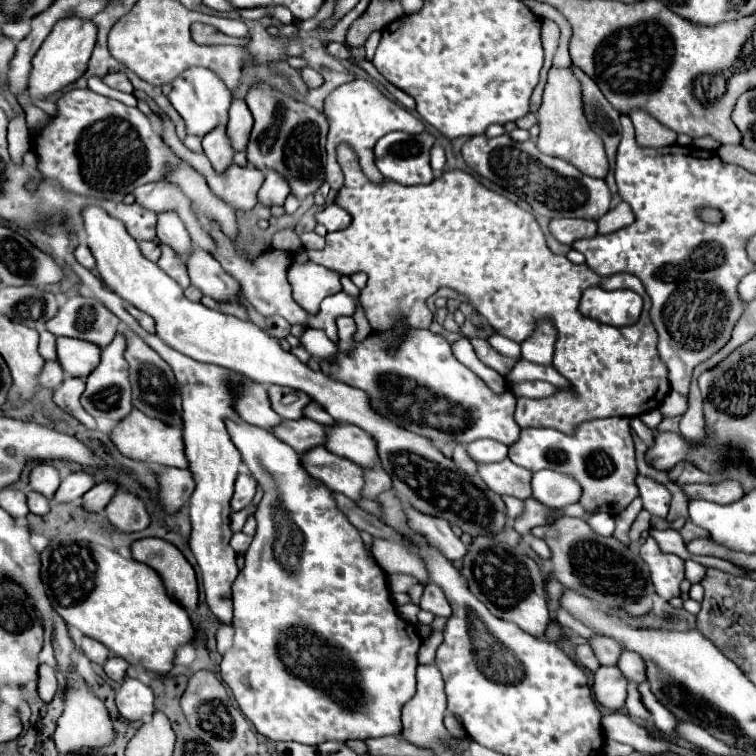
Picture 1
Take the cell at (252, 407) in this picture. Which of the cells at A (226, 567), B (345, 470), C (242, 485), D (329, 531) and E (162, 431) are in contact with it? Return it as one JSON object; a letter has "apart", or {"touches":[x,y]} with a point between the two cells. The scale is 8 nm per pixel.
{"A":{"touches":[235,407]},"B":"apart","C":"apart","D":{"touches":[255,425]},"E":"apart"}

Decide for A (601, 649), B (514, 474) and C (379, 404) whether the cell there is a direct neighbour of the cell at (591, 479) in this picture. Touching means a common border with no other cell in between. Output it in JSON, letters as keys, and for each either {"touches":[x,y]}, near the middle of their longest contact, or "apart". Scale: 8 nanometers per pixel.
{"A":"apart","B":{"touches":[519,465]},"C":{"touches":[517,439]}}

